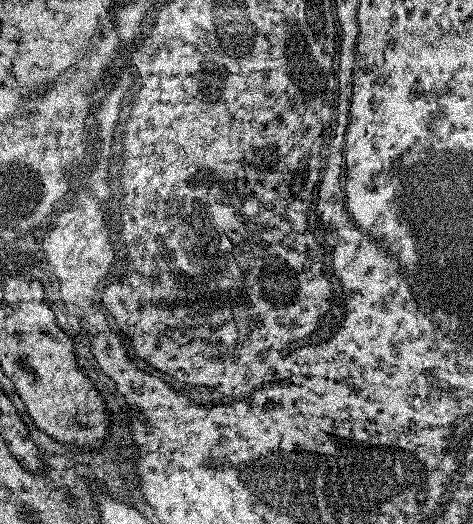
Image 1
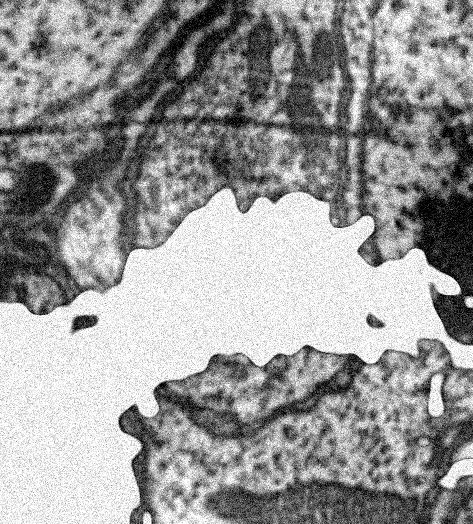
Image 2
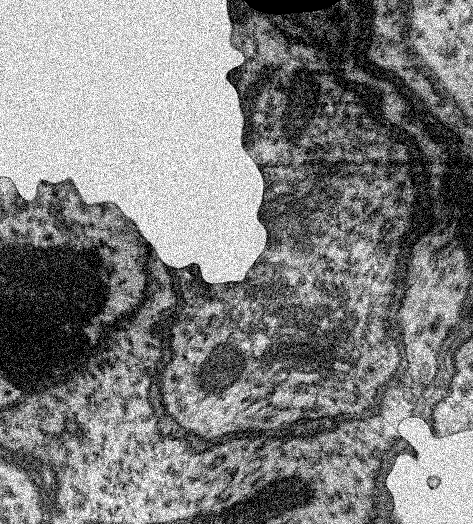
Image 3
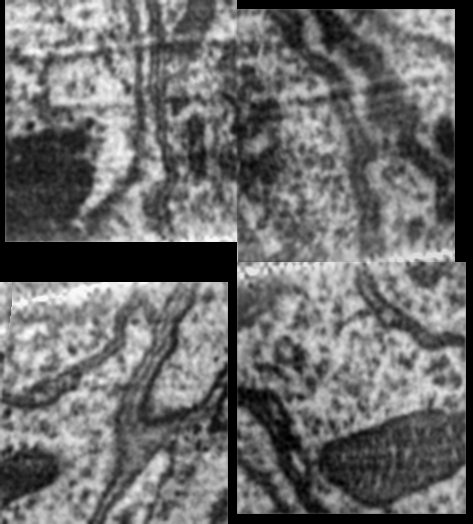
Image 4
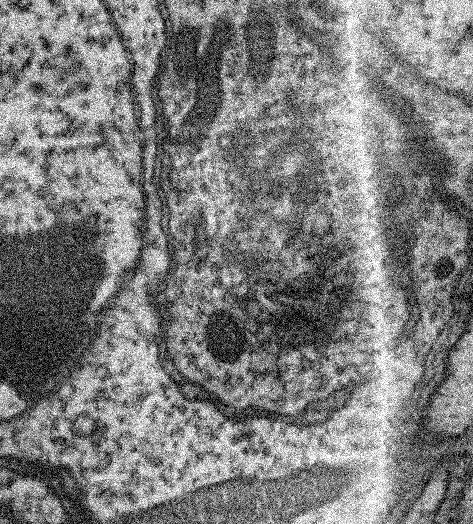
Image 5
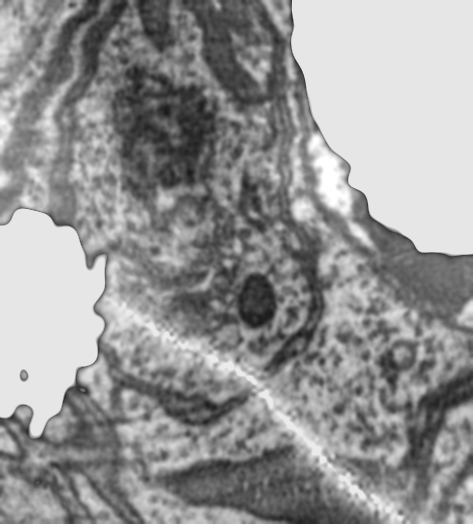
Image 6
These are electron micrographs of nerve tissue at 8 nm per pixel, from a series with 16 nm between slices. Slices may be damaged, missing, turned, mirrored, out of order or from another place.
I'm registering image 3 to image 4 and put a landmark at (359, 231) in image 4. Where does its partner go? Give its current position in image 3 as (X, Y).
(387, 311)

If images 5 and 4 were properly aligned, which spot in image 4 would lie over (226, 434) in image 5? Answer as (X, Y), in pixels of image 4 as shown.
(419, 364)

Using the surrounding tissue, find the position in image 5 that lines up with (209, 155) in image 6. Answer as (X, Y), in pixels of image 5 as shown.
(229, 182)

